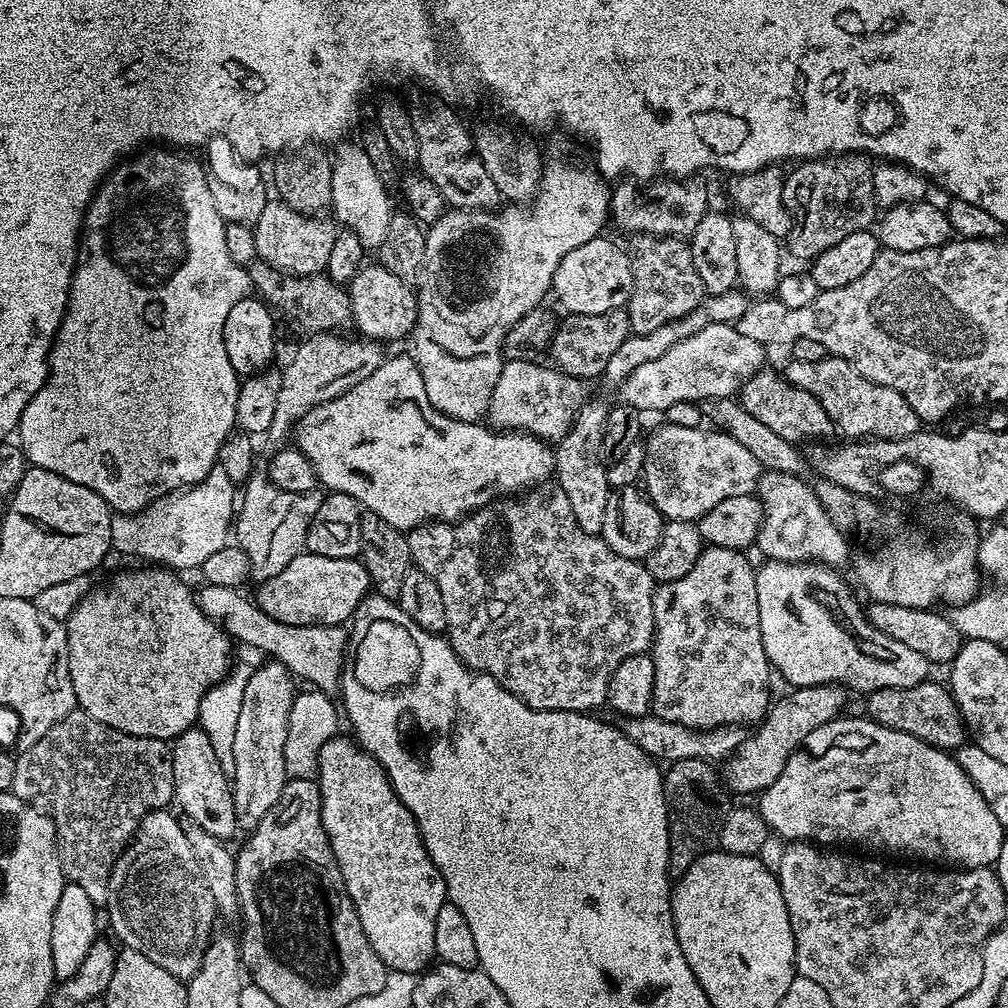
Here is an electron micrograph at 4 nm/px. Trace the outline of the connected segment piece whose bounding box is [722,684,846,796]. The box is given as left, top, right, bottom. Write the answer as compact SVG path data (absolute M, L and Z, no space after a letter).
M839 684L792 688L789 693L789 696L782 697L777 704L775 701L769 707L767 716L759 721L755 729L757 732L753 736L752 733L747 735L736 751L723 761L722 784L730 791L737 792L740 796L748 796L751 792L759 794L774 782L778 782L778 774L782 774L786 762L803 745L804 739L814 734L818 726L837 719L846 708L846 692Z

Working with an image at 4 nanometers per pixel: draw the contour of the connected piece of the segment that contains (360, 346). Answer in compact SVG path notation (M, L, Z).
M330 331L313 333L307 337L308 341L293 354L292 361L286 366L283 365L280 374L282 386L278 390L278 402L276 403L277 413L296 412L295 414L303 414L309 412L314 406L338 398L346 390L358 386L358 382L370 378L370 374L374 374L374 370L378 370L378 366L384 363L386 351L384 352L385 345L383 343L367 338L351 340L350 337L344 335L348 334L337 334L335 331Z

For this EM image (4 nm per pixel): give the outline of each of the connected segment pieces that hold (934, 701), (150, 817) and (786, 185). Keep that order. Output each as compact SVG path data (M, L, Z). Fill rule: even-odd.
M925 682L913 688L883 688L867 693L866 712L876 723L910 734L935 748L955 750L966 743L966 721L951 691L940 684Z
M148 813L136 827L136 835L117 856L108 879L106 911L112 923L111 935L123 947L146 954L150 962L158 962L158 966L187 982L204 960L218 911L194 850L186 842L183 823L170 813Z
M833 154L801 163L793 167L796 169L792 173L788 172L783 177L783 203L795 220L792 231L786 237L787 251L789 248L798 259L811 262L826 250L830 250L830 246L842 242L842 238L873 227L878 216L878 205L874 198L874 168L867 162L869 163L860 154Z

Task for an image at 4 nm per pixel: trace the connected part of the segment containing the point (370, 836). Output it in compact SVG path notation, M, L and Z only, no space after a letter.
M337 734L326 741L318 758L317 773L324 829L338 866L344 871L344 888L354 902L358 922L362 922L370 946L374 946L378 958L382 958L391 971L423 973L436 956L434 922L438 922L438 910L442 910L448 891L438 866L434 866L426 850L416 819L392 789L392 783L375 756L361 748L355 739L348 737L347 740L343 734Z

